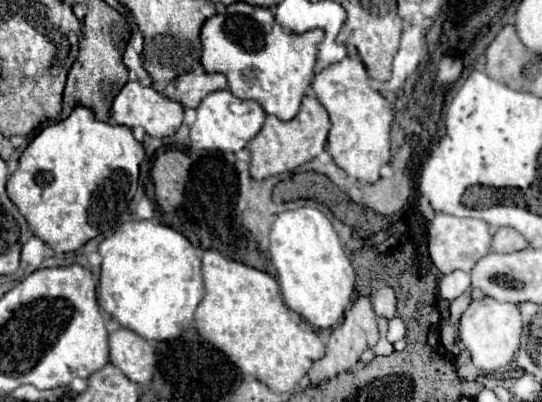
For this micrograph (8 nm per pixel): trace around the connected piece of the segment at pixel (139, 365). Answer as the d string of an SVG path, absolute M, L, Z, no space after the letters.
M119 328L109 334L109 356L131 382L147 386L155 372L153 346L129 328Z

